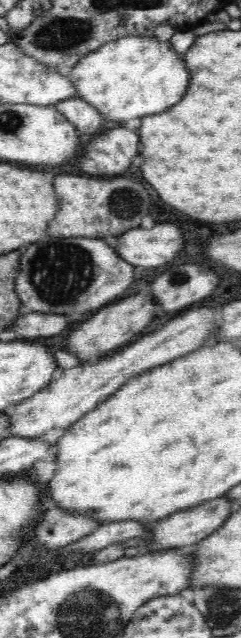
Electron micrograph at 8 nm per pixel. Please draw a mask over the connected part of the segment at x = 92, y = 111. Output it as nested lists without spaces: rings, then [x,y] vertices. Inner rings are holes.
[[[75,96],[57,102],[53,107],[68,118],[77,133],[81,135],[96,136],[96,132],[102,132],[102,126],[108,122],[91,104]]]

